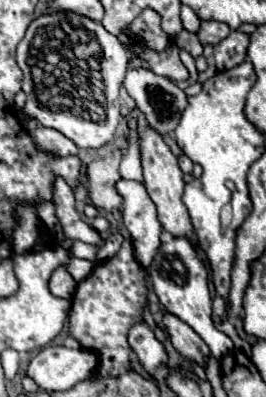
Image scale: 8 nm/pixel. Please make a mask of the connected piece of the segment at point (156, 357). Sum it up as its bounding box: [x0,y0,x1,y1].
[128,332,168,380]

